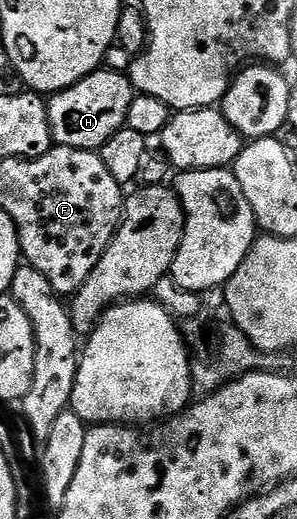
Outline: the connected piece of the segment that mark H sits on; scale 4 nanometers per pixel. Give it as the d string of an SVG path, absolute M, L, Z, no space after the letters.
M107 69L95 70L77 84L50 95L47 115L51 137L58 145L97 152L117 131L126 127L129 104L133 104L137 91L126 73Z

